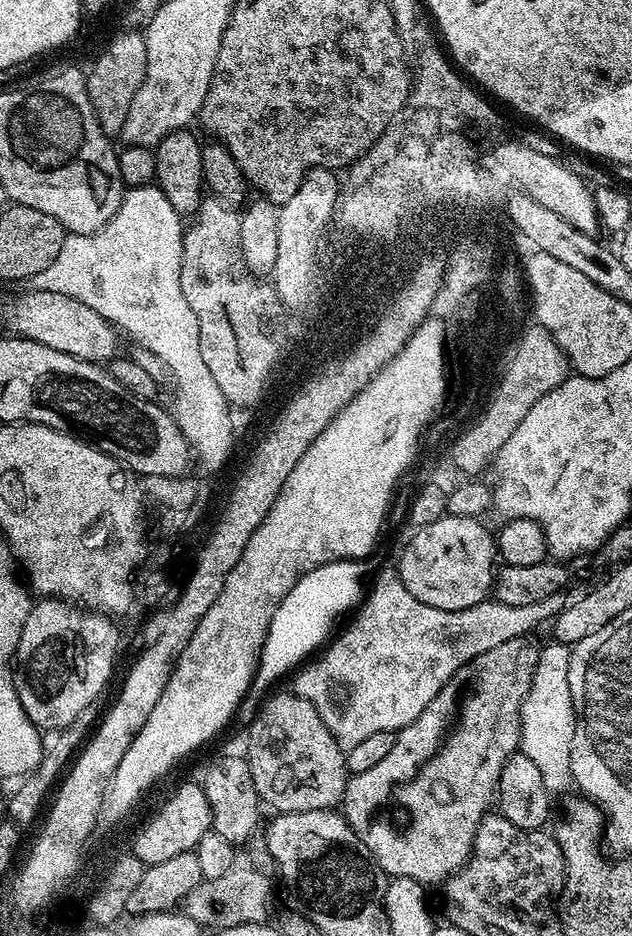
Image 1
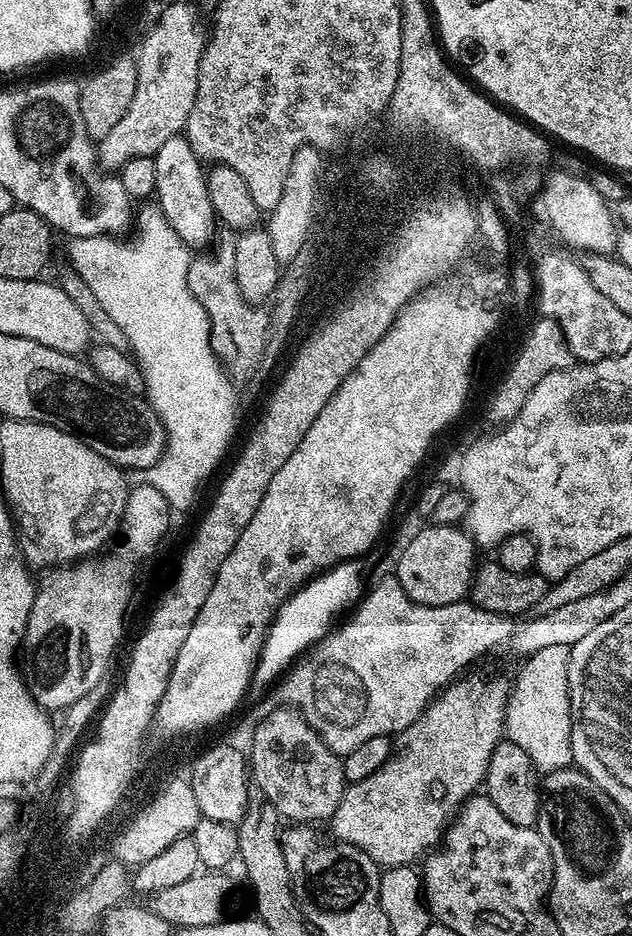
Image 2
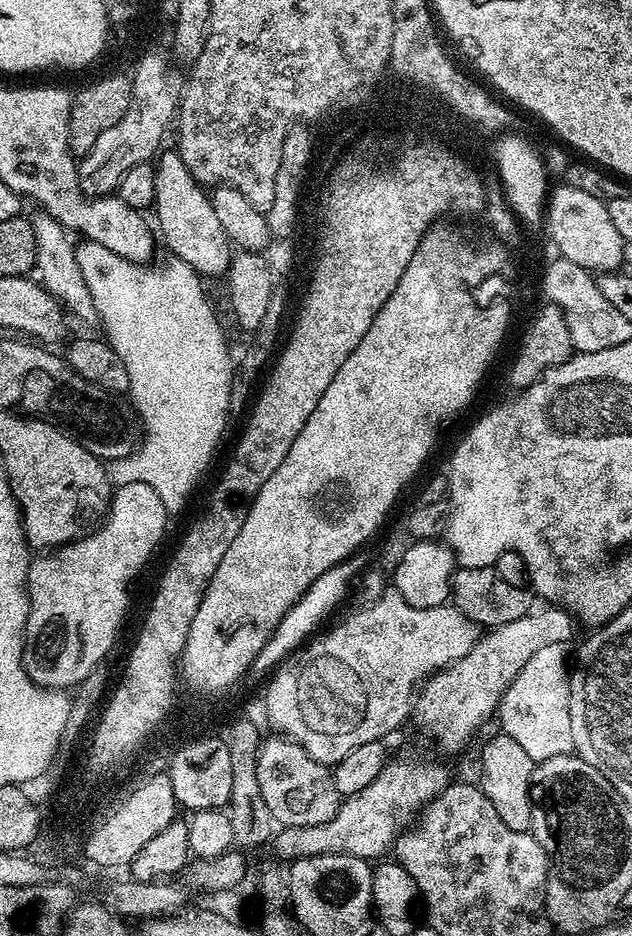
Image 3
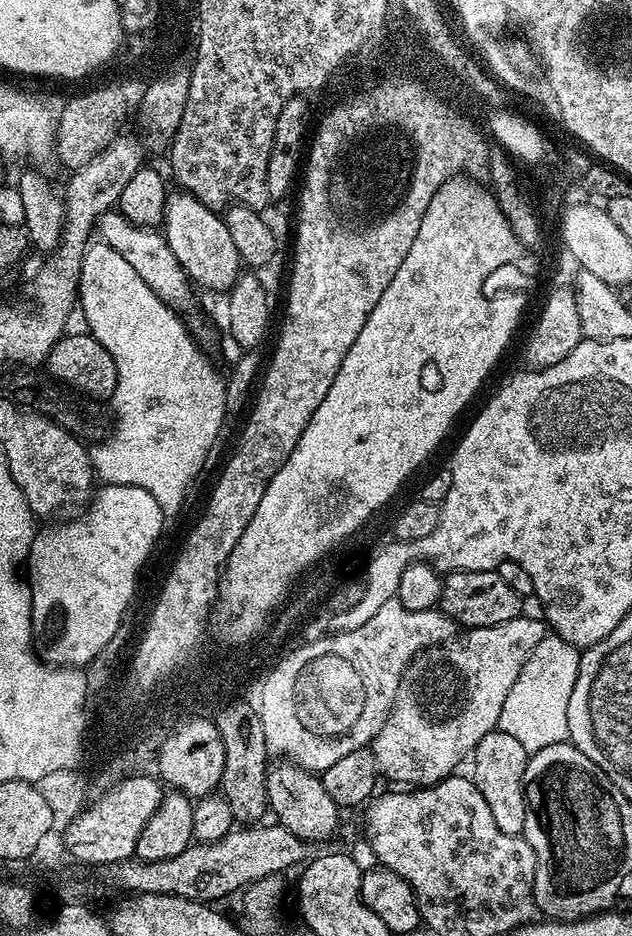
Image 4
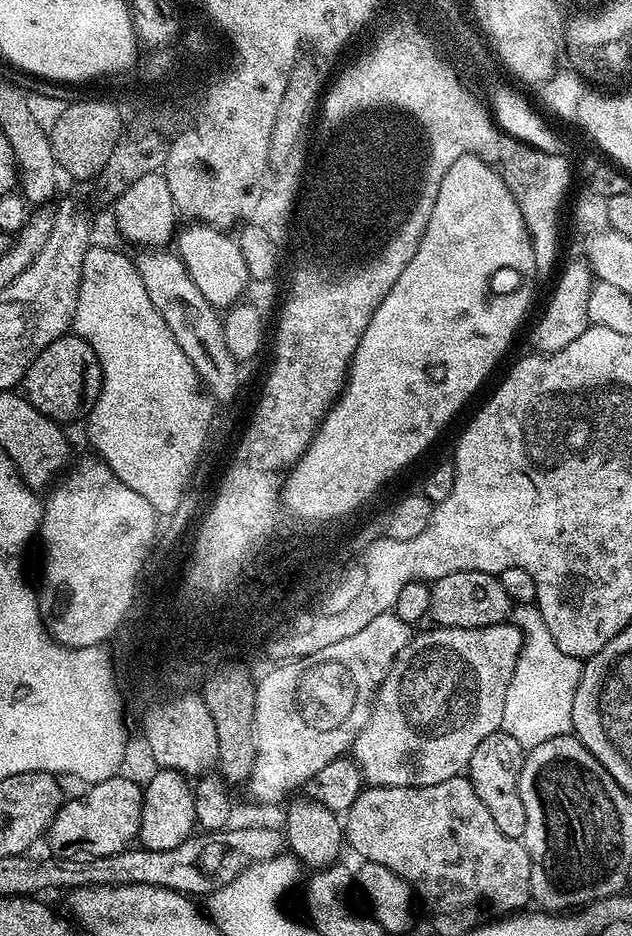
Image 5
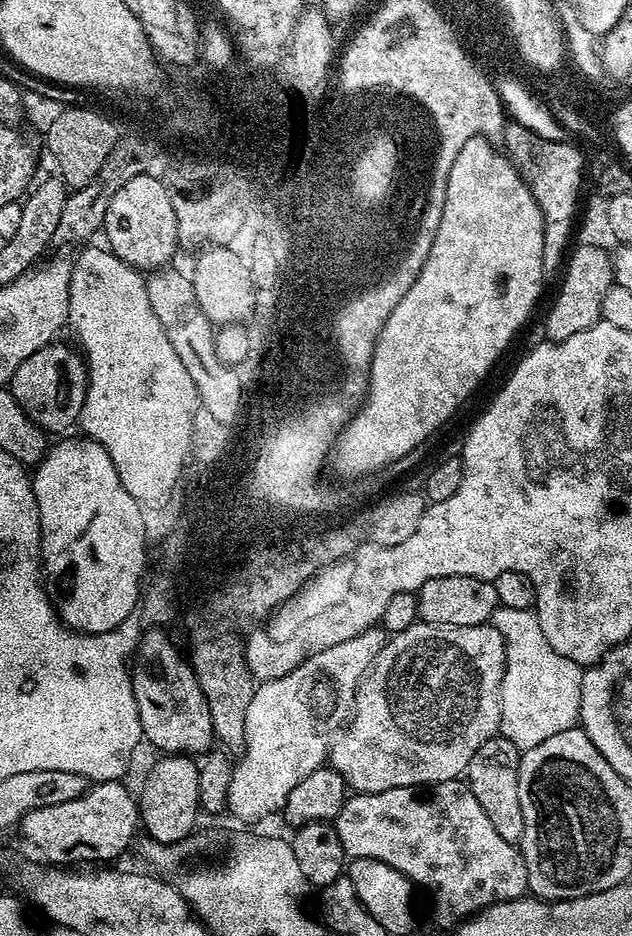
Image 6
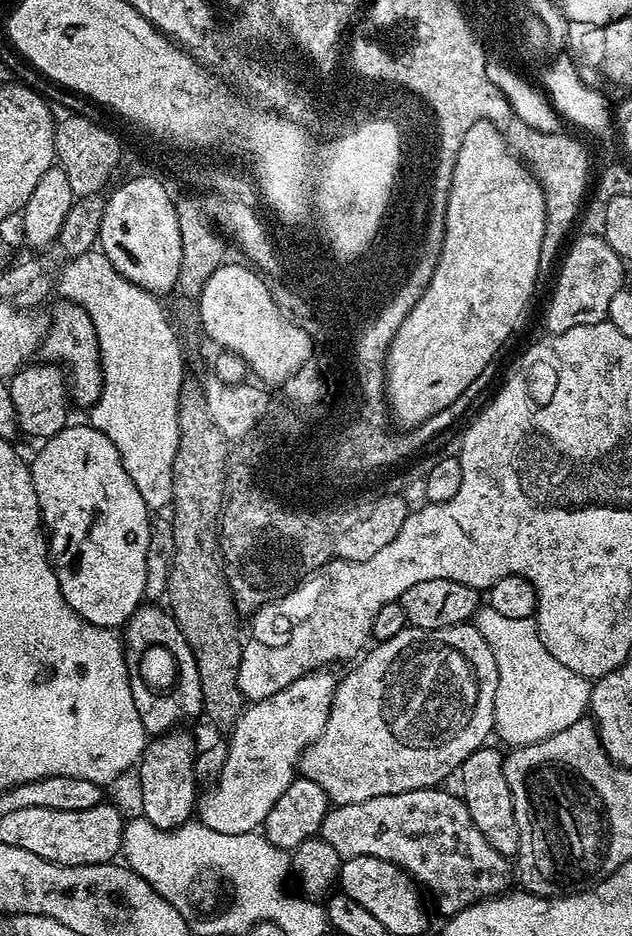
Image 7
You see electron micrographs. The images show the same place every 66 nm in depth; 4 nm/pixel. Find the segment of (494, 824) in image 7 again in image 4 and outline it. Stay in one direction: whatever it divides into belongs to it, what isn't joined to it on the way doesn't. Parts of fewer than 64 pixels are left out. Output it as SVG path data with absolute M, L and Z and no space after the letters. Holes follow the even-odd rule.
M499 730L488 732L486 738L482 738L482 742L478 742L478 746L471 754L470 765L472 764L472 772L470 771L470 778L475 782L476 789L482 794L482 798L486 798L486 806L490 806L490 814L494 814L494 822L498 826L498 830L502 830L502 834L519 836L526 826L524 771L528 765L529 755L526 749L512 735Z

